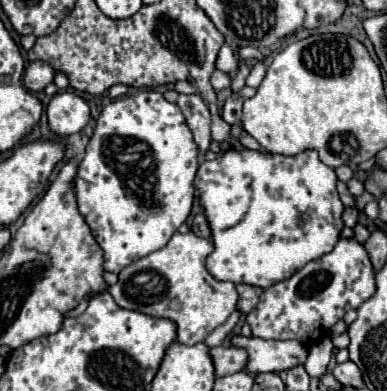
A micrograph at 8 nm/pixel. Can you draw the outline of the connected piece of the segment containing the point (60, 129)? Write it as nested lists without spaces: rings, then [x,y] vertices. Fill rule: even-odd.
[[[60,91],[54,95],[54,99],[46,107],[48,113],[48,125],[58,135],[72,135],[84,129],[84,125],[90,119],[90,107],[88,103],[72,93],[72,91]]]

